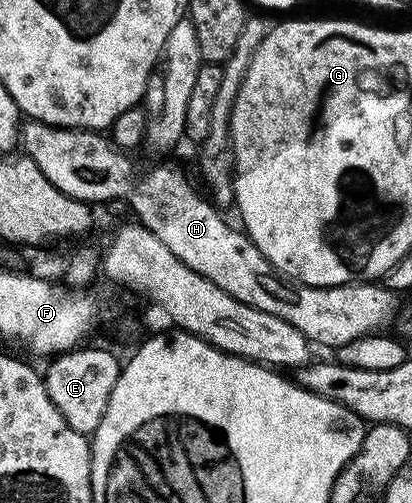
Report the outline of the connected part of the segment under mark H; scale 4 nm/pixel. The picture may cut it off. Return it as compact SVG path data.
M27 120L21 126L21 150L33 160L33 164L37 164L37 168L41 168L41 172L45 172L45 180L65 192L65 196L88 204L104 204L114 198L129 199L130 209L139 217L136 218L138 225L149 228L149 232L153 232L153 236L157 236L157 240L161 240L161 244L165 244L165 248L169 248L169 252L173 252L181 264L205 276L205 280L217 284L221 292L229 292L233 300L261 308L261 312L269 312L285 320L285 324L293 324L297 332L307 337L308 343L315 345L316 342L319 346L338 348L367 334L382 331L390 322L392 325L396 321L396 291L387 289L383 284L365 282L352 282L350 286L305 286L284 278L269 265L265 256L261 256L246 232L239 228L234 230L229 223L223 222L219 215L222 213L206 197L203 199L195 191L194 184L181 171L171 166L159 166L135 182L135 166L127 159L130 157L102 133L93 130L62 130L60 126Z

